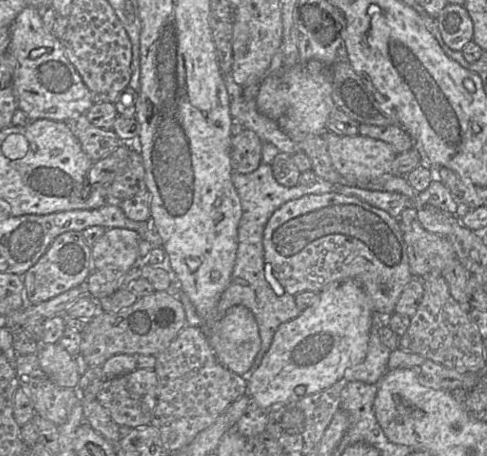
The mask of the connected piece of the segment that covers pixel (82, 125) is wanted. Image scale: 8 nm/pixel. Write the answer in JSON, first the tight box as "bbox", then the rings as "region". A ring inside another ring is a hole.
{"bbox":[65,113,123,162],"region":[[[85,113],[65,120],[82,149],[95,162],[112,153],[123,141],[113,131],[94,126]]]}

